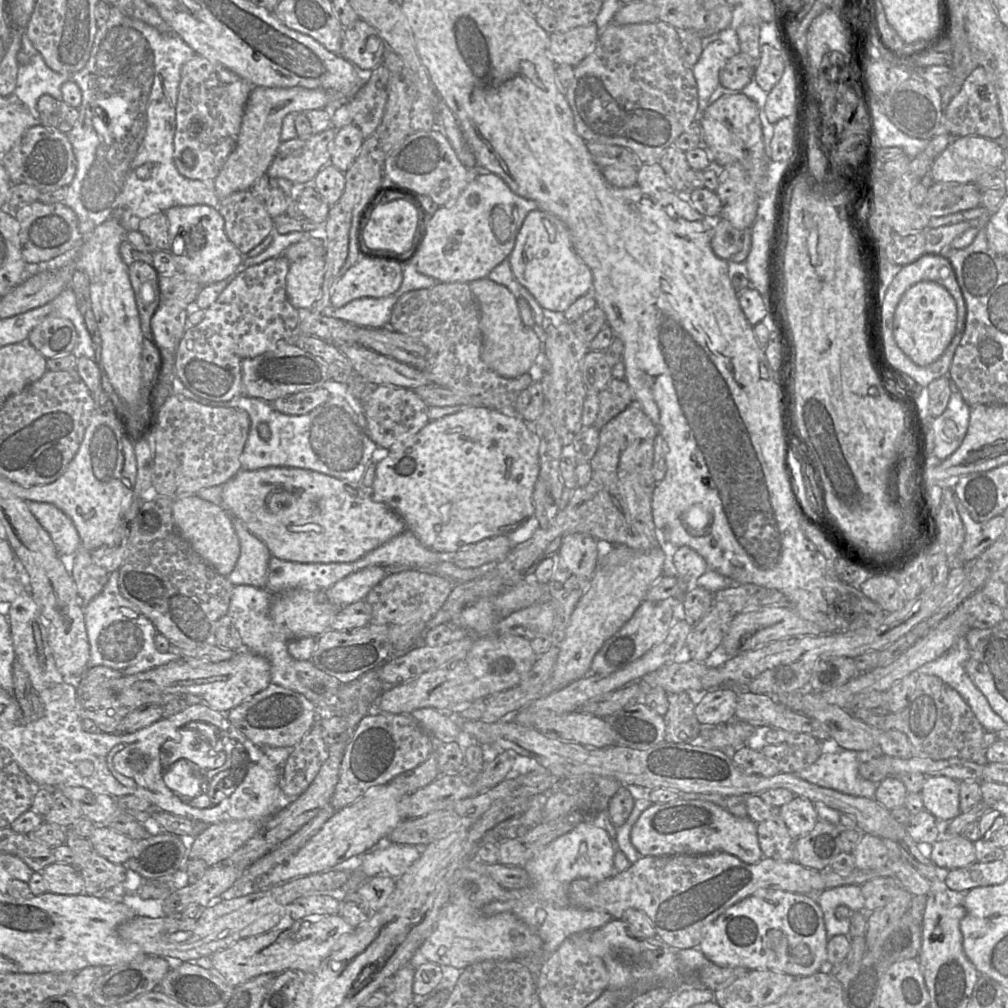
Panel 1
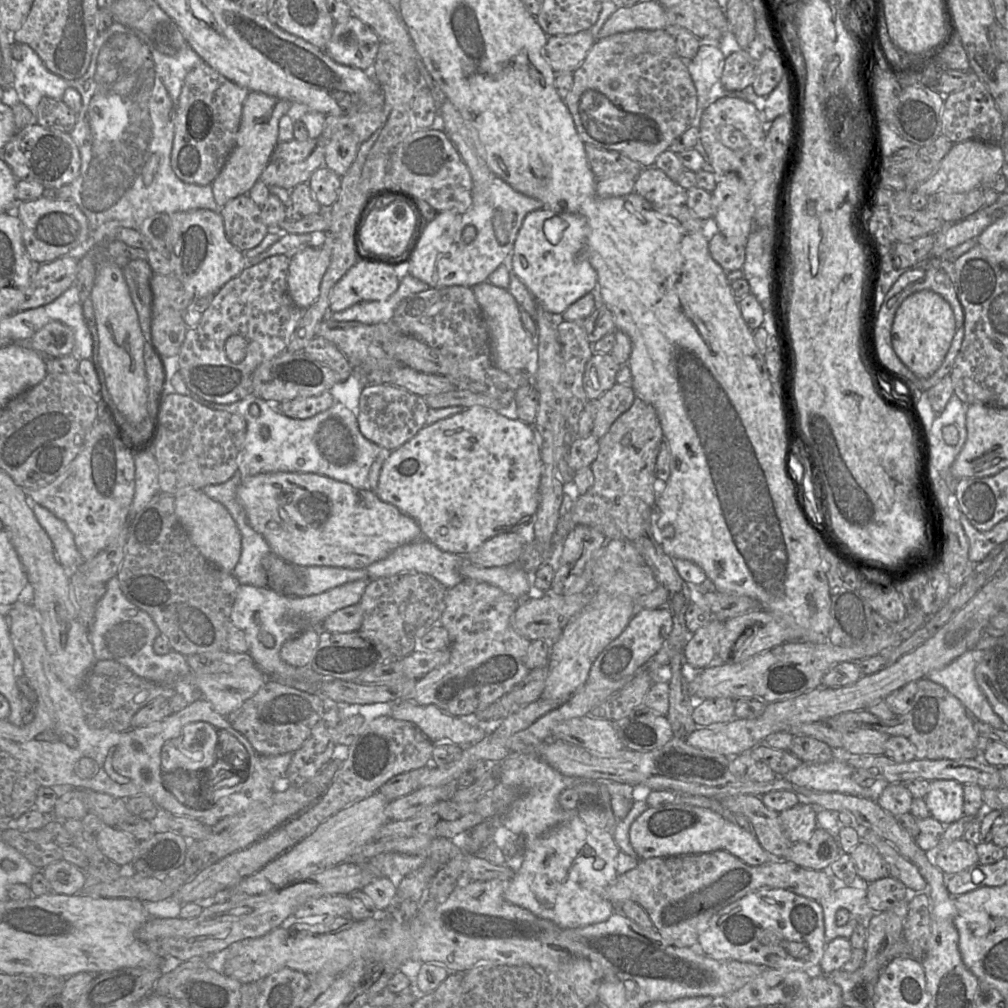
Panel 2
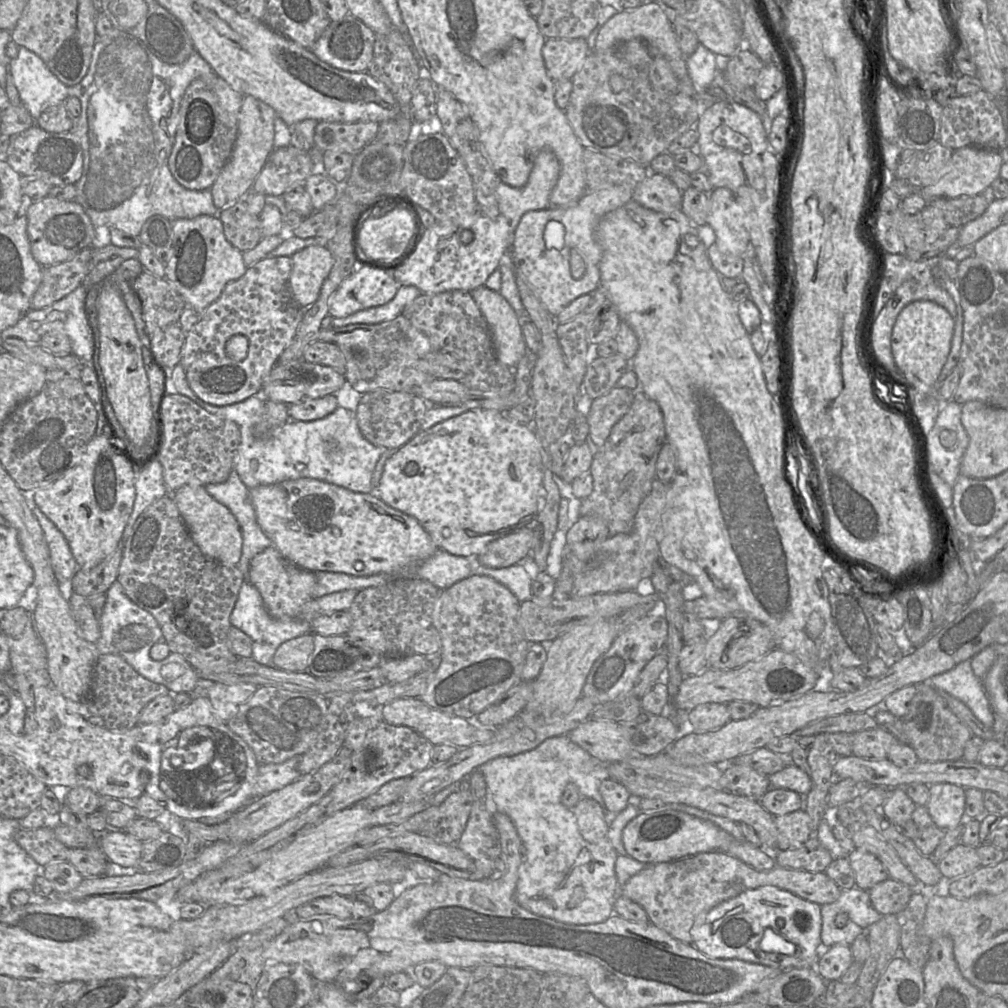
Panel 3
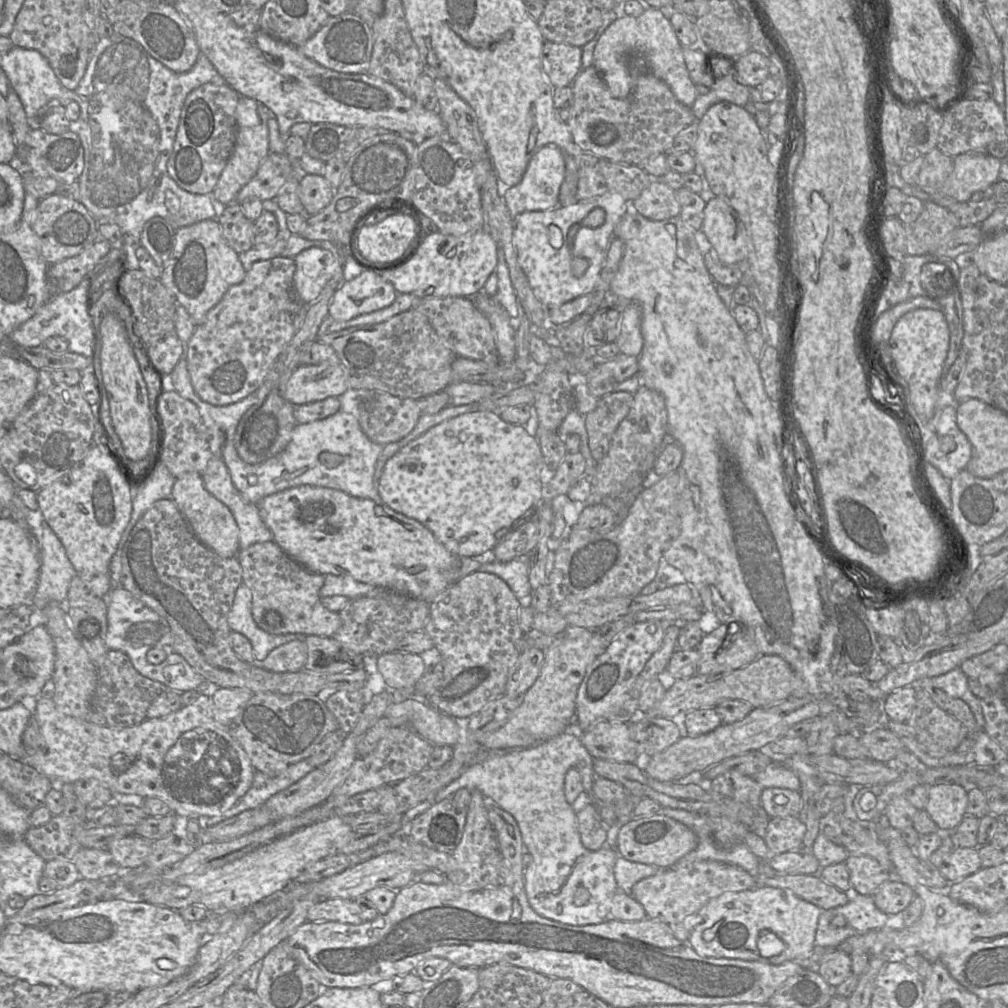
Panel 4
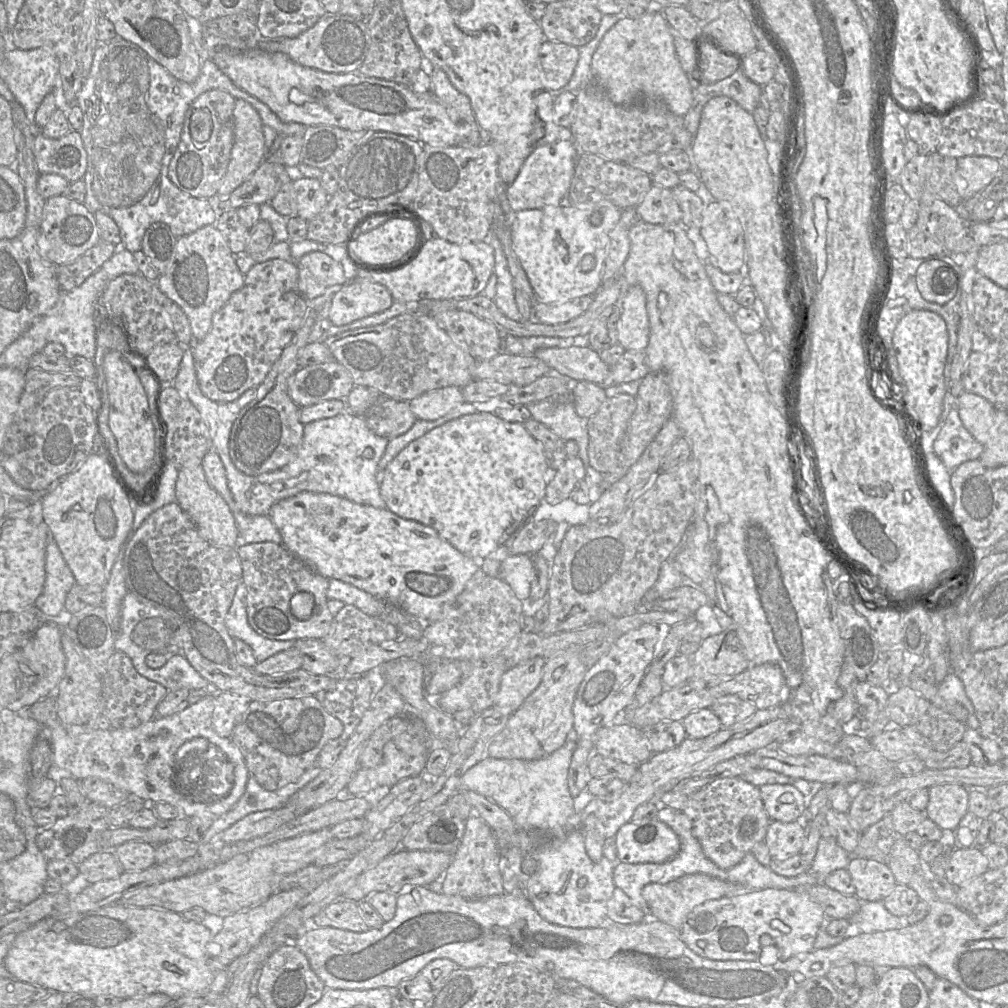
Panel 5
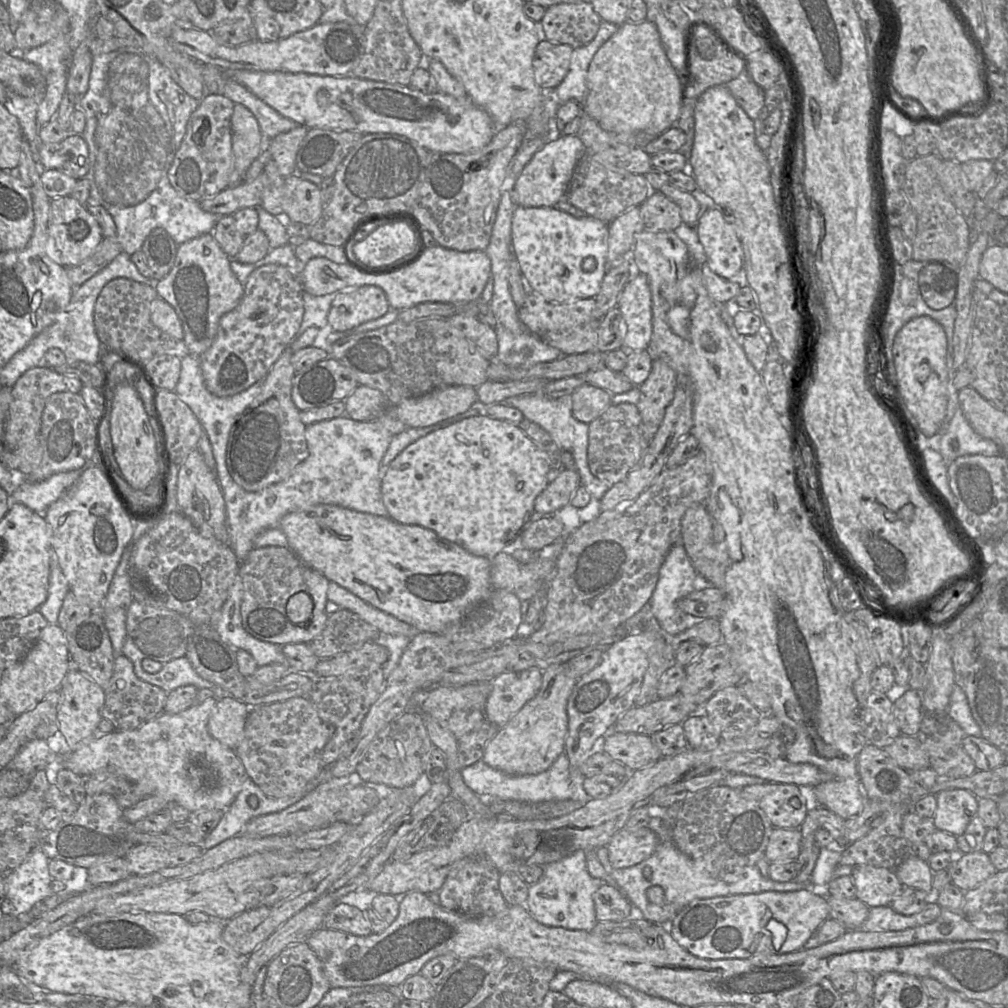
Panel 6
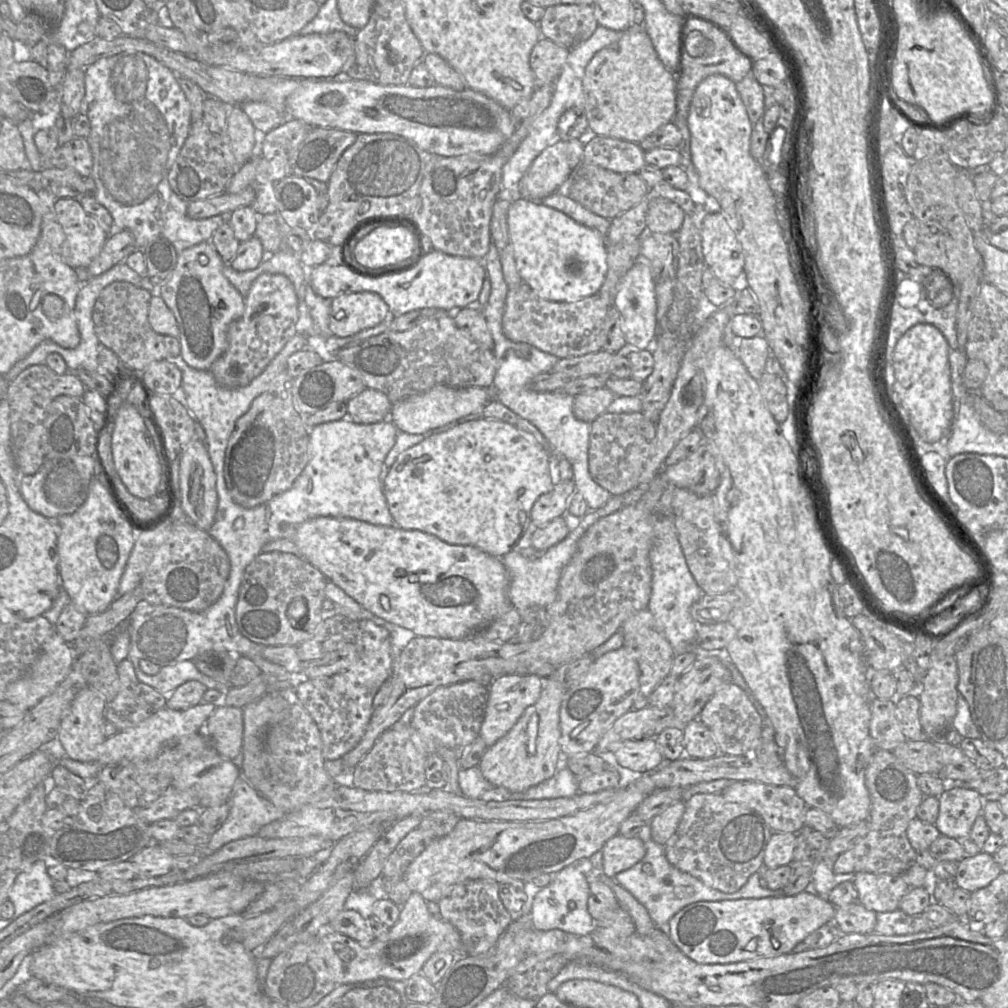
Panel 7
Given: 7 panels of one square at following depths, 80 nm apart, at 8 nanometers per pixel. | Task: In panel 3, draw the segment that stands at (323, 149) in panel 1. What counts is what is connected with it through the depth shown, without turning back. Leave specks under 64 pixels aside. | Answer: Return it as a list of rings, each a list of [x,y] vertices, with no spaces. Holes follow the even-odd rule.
[[[291,145],[274,148],[251,190],[265,196],[282,196],[293,186],[304,184],[313,173],[314,164],[307,151]]]

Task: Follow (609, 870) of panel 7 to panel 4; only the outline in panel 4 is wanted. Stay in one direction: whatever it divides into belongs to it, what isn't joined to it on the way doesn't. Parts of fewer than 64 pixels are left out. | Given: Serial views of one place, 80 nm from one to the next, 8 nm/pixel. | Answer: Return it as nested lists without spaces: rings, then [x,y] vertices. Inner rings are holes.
[[[661,813],[634,818],[619,831],[617,853],[628,861],[668,868],[697,846],[696,834],[683,823]]]

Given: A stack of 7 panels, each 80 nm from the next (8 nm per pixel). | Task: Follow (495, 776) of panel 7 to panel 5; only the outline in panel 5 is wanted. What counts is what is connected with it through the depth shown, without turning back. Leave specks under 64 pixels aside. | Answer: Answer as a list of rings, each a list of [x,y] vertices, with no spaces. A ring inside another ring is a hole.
[[[571,646],[546,659],[539,686],[510,715],[505,727],[487,746],[487,756],[496,759],[537,760],[562,747],[573,729],[573,703],[587,667],[580,658],[580,648]]]

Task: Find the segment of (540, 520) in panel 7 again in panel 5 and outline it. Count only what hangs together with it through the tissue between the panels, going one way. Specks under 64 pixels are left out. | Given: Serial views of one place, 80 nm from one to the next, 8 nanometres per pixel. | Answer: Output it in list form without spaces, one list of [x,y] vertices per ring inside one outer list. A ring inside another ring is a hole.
[[[576,457],[566,458],[563,465],[556,471],[554,479],[546,485],[543,500],[550,505],[557,505],[571,498],[571,494],[585,477],[582,460]]]

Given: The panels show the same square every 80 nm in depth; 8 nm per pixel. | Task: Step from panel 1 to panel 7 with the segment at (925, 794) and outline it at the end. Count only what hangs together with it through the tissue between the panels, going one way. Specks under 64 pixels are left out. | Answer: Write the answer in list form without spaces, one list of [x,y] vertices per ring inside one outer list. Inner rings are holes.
[[[948,785],[938,797],[939,812],[935,827],[940,834],[956,840],[965,839],[982,812],[984,798],[975,790]]]

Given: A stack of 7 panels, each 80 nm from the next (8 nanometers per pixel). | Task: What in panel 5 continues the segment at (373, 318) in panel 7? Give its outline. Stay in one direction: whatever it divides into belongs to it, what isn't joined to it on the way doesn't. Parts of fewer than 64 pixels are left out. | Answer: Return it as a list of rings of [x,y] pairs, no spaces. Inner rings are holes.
[[[357,276],[334,294],[328,319],[332,325],[346,325],[387,310],[393,302],[386,286]]]

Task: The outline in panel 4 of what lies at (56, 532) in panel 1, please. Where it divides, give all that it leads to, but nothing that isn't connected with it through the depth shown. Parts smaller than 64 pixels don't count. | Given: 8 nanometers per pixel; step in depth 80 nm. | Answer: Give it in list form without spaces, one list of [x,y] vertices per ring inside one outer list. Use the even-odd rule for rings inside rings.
[[[44,520],[40,541],[40,573],[33,608],[42,611],[51,602],[65,605],[70,582],[75,575],[63,544]]]

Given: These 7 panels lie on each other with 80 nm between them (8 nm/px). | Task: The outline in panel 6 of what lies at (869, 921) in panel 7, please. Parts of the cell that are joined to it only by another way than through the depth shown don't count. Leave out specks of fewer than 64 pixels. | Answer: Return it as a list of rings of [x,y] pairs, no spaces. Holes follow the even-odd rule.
[[[827,894],[826,899],[830,907],[830,917],[842,923],[847,930],[857,930],[867,919],[869,907],[858,900],[836,898]]]

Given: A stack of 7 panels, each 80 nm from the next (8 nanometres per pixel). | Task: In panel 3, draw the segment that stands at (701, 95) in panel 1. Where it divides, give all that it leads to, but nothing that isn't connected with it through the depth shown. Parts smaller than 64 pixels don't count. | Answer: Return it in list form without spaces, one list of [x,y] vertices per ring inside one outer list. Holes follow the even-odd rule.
[[[701,43],[697,46],[693,54],[691,54],[690,56],[686,56],[686,66],[687,66],[688,75],[692,81],[693,88],[697,96],[704,95],[704,93],[707,91],[709,85],[714,80],[715,76],[718,74],[718,69],[721,60],[726,60],[726,59],[720,59],[716,54],[711,52]]]

